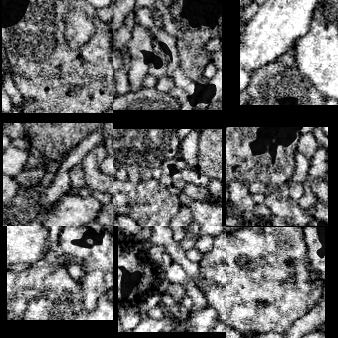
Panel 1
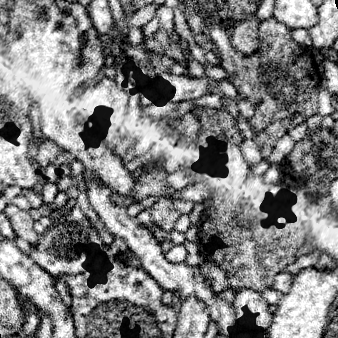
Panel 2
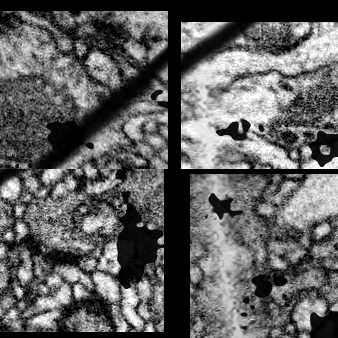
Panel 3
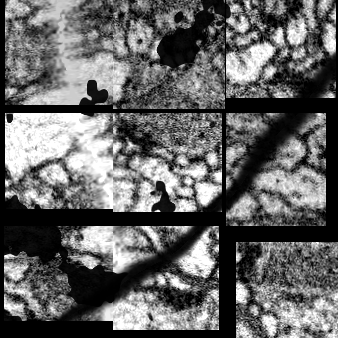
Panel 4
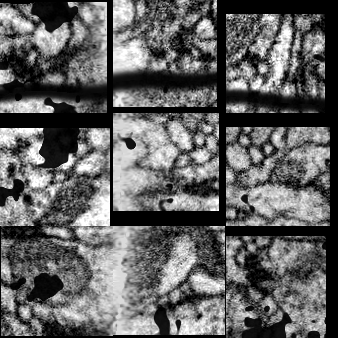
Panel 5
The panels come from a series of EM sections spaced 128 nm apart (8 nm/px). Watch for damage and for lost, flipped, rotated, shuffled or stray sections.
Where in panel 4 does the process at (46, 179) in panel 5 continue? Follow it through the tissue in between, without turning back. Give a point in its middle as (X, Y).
(57, 174)

